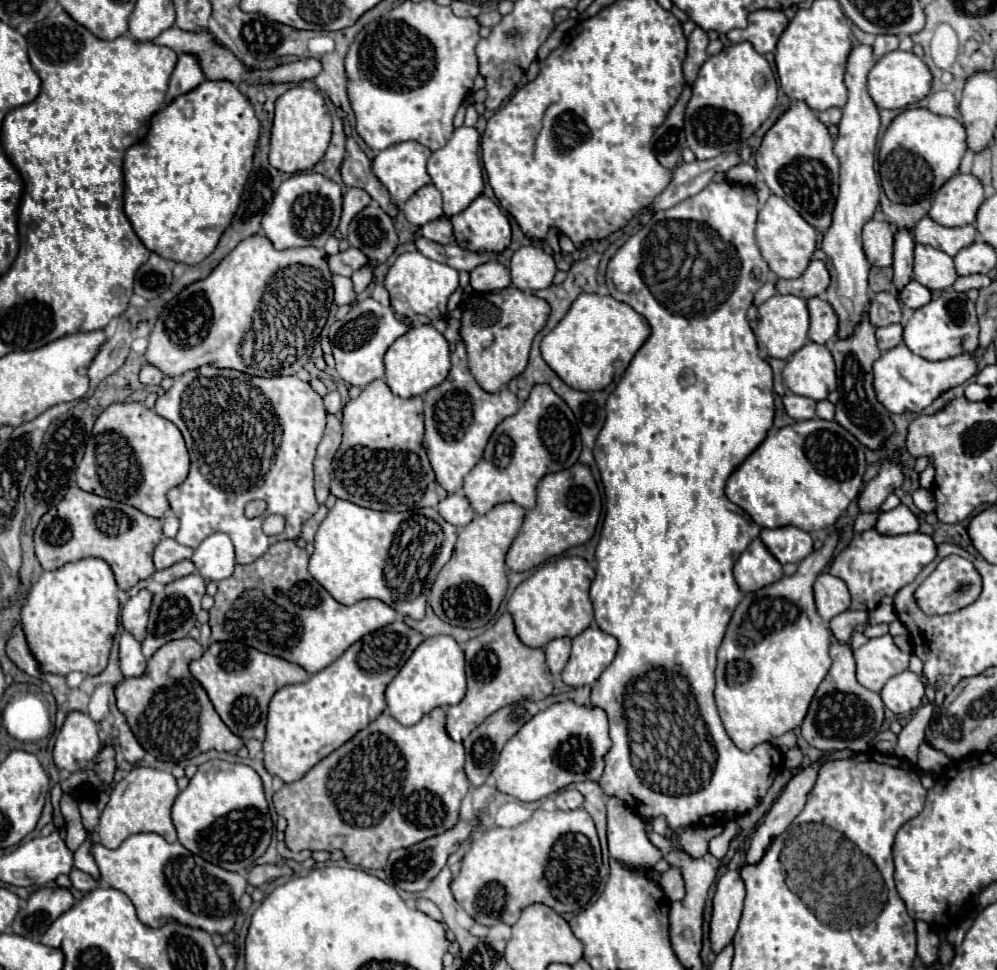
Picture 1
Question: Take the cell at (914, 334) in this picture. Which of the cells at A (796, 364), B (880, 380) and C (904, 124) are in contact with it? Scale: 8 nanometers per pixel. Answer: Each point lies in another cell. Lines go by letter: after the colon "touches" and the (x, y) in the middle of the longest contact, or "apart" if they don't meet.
A: apart
B: touches (936, 360)
C: apart

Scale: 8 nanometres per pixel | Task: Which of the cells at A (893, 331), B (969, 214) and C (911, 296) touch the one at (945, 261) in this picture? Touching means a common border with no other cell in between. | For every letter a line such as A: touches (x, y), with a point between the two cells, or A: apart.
A: apart
B: apart
C: touches (922, 284)

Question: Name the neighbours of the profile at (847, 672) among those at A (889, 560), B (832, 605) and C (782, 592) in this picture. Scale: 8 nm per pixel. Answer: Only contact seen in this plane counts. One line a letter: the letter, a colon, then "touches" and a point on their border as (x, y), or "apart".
A: apart
B: apart
C: touches (819, 683)

